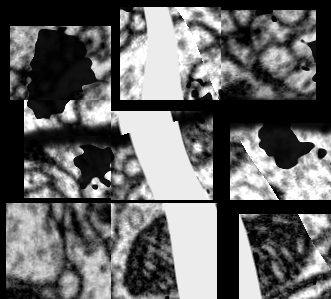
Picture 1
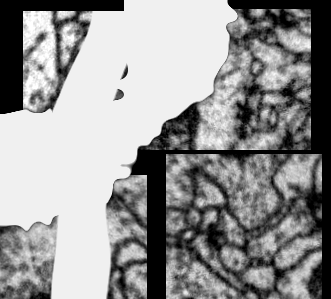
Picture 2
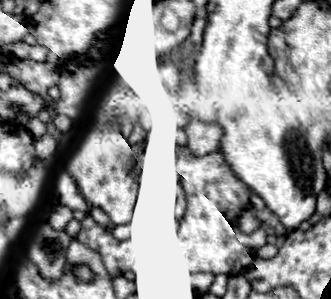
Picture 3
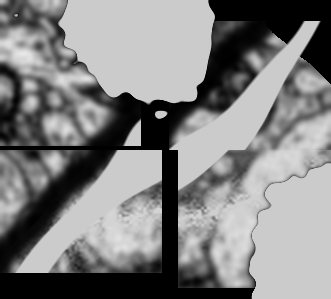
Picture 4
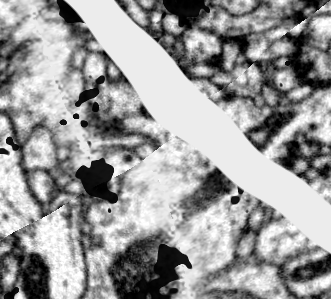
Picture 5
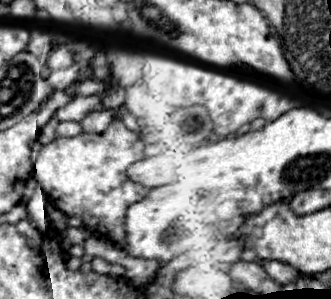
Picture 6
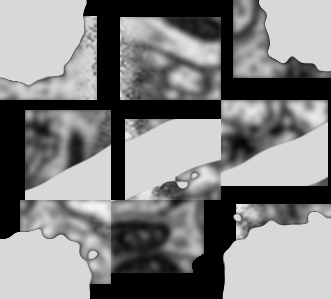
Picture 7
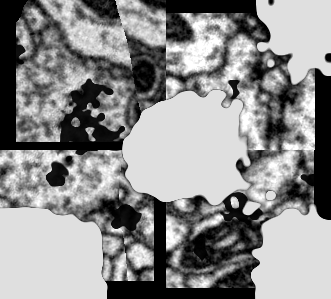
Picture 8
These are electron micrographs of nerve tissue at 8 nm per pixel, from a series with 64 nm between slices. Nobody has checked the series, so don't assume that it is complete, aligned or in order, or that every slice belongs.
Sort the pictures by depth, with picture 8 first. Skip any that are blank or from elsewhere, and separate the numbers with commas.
8, 7, 6, 5, 4, 3, 2, 1

